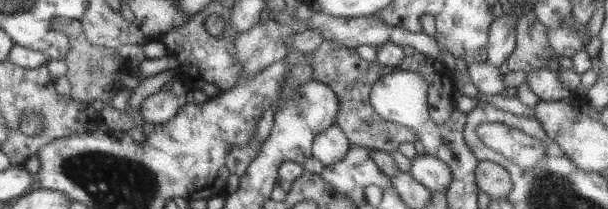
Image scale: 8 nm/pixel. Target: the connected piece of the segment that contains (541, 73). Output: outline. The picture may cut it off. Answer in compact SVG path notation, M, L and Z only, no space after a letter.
M546 66L529 71L526 81L533 93L539 96L541 103L568 101L574 93L561 83L558 72L550 70Z

